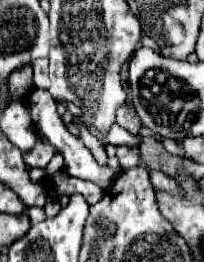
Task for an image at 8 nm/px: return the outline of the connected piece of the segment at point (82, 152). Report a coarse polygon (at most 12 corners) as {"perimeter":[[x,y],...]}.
{"perimeter":[[35,88],[32,124],[64,156],[70,176],[110,188],[118,172],[100,166],[56,112],[56,100]]}

